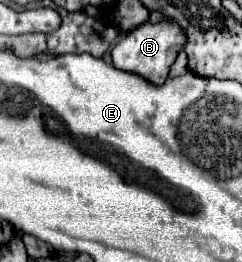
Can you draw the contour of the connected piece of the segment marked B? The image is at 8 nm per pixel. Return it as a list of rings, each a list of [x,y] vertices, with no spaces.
[[[146,22],[138,26],[134,32],[130,32],[128,36],[124,36],[112,48],[112,66],[122,72],[138,74],[150,84],[158,86],[158,84],[164,84],[164,80],[168,78],[168,68],[182,46],[184,46],[184,32],[176,22],[160,22],[160,24]]]

